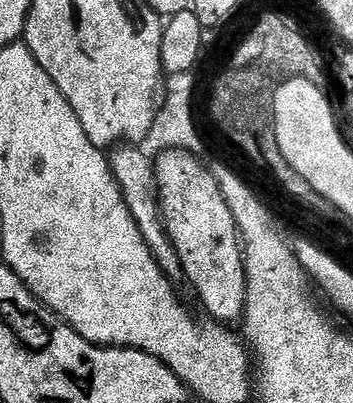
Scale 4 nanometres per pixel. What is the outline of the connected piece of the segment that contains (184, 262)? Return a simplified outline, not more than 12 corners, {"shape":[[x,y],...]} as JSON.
{"shape":[[195,153],[155,159],[160,215],[209,319],[248,299],[240,231]]}

